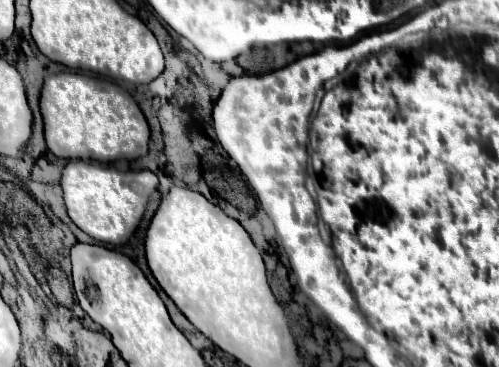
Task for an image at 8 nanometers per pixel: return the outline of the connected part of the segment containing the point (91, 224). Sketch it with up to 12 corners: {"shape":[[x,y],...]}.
{"shape":[[70,161],[60,187],[90,237],[126,243],[138,229],[152,171]]}

